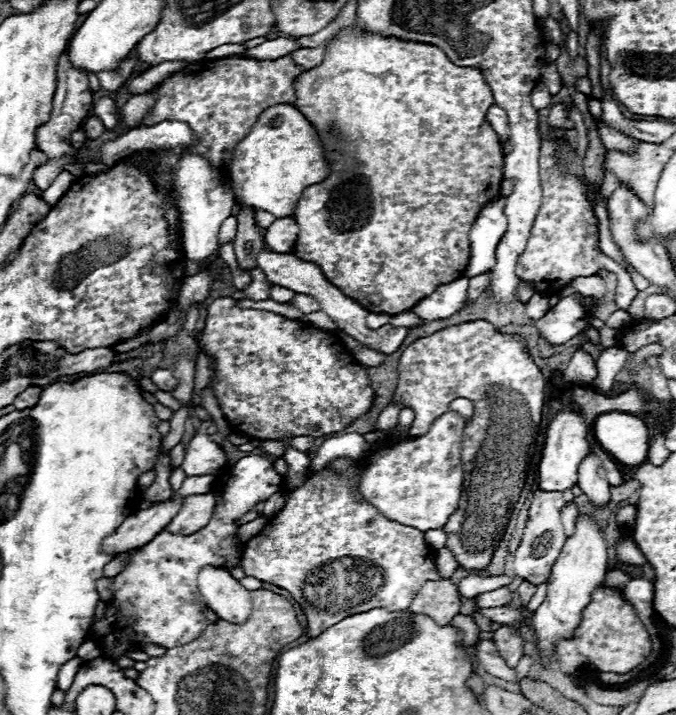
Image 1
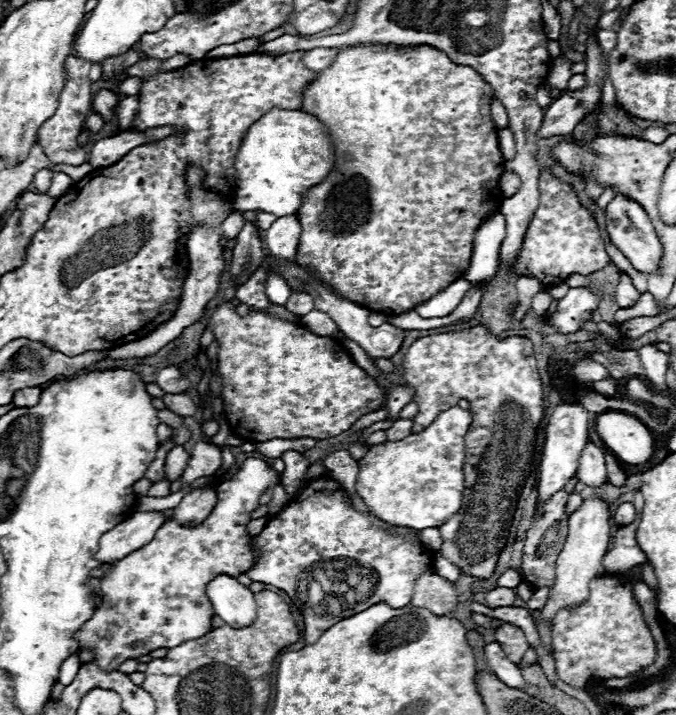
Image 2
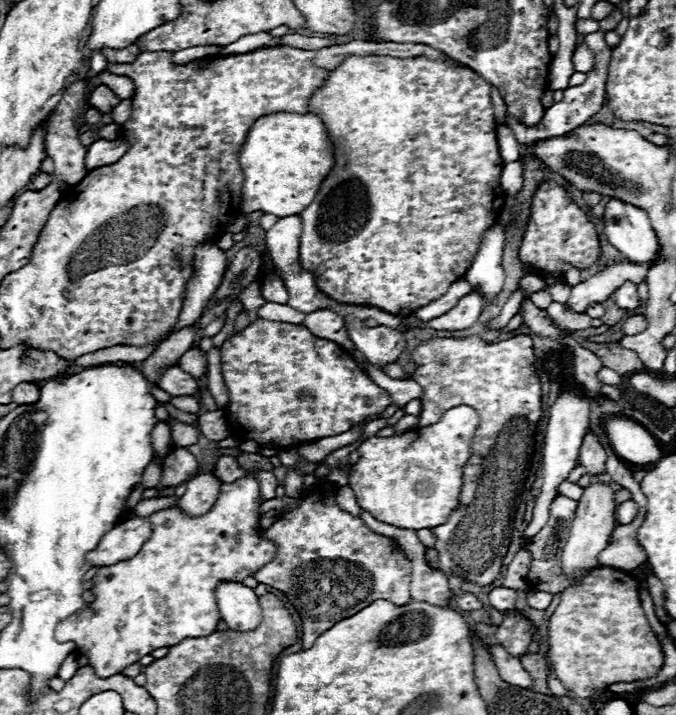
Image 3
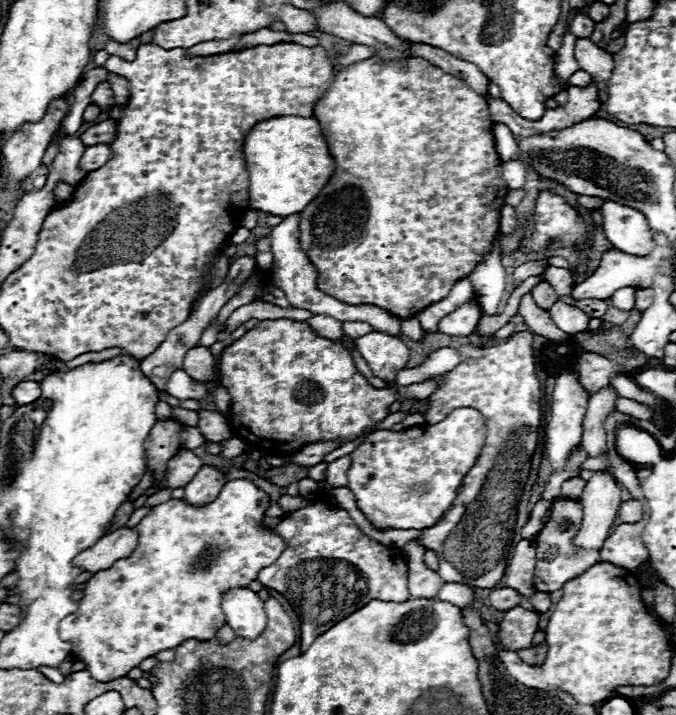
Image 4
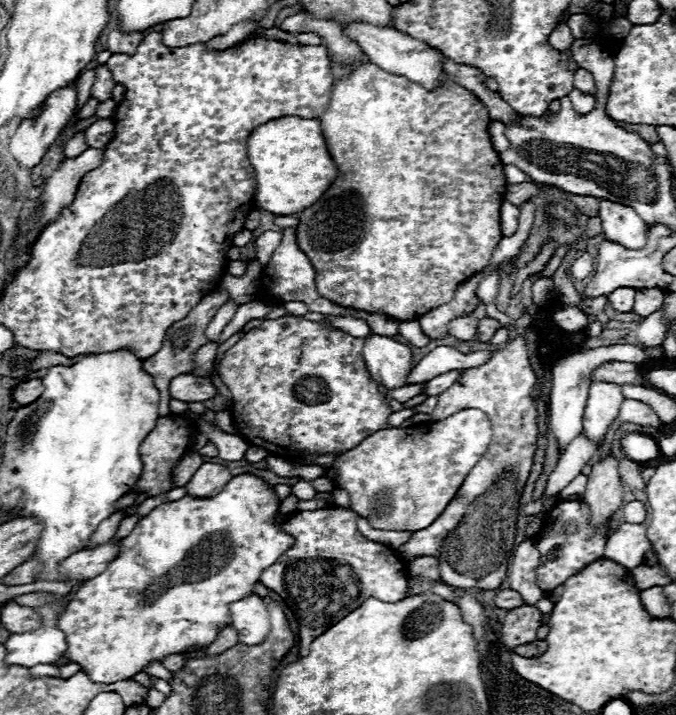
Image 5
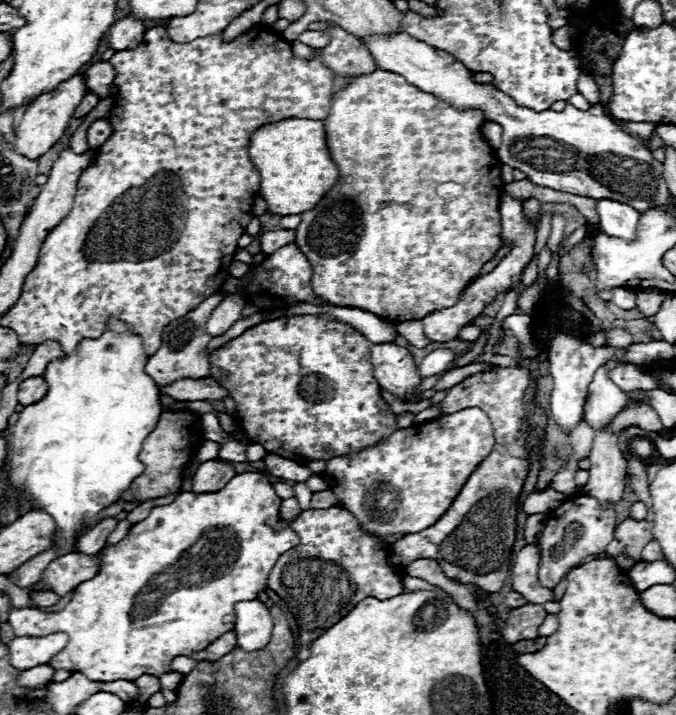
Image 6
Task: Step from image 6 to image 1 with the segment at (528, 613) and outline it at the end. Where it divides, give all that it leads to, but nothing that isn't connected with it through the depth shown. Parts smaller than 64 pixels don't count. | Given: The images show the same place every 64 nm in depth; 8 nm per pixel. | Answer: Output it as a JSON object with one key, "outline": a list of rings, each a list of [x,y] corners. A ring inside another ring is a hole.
{"outline":[[[502,626],[502,628],[498,628],[494,632],[492,640],[494,640],[496,648],[498,648],[498,654],[506,660],[506,664],[510,668],[516,668],[518,662],[520,662],[520,658],[522,658],[522,654],[524,654],[522,652],[522,644],[524,644],[522,636],[518,632]]]}

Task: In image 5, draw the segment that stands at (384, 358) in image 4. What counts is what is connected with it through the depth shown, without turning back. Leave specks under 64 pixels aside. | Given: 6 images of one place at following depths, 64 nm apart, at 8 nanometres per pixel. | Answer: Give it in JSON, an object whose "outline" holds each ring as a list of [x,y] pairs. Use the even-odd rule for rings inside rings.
{"outline":[[[372,334],[364,338],[362,356],[372,380],[386,388],[406,386],[406,374],[412,370],[412,352],[406,344]]]}

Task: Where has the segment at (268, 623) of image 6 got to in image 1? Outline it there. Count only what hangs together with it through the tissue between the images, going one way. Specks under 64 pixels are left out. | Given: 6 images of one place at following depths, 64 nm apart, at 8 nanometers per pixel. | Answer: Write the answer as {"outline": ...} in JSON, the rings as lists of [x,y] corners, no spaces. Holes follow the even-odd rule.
{"outline":[[[204,566],[198,572],[198,590],[206,606],[228,622],[244,622],[252,612],[250,592],[224,568]]]}

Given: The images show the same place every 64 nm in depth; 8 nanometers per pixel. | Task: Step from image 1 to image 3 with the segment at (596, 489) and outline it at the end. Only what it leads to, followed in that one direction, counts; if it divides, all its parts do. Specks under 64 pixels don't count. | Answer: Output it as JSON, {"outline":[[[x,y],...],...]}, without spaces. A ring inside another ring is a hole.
{"outline":[[[592,432],[586,434],[586,442],[582,444],[578,462],[586,468],[586,474],[588,474],[588,476],[600,476],[600,474],[604,474],[606,450],[604,450],[604,446],[598,442],[596,434],[592,434]]]}

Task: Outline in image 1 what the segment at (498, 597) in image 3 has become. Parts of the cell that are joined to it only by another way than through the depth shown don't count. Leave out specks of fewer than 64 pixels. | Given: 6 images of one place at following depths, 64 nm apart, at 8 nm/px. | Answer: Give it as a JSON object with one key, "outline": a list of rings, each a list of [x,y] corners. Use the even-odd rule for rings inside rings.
{"outline":[[[502,586],[502,588],[498,588],[498,590],[478,594],[478,596],[474,598],[474,604],[476,604],[476,610],[484,610],[484,608],[506,606],[510,600],[512,600],[512,592],[510,592],[506,586]]]}

